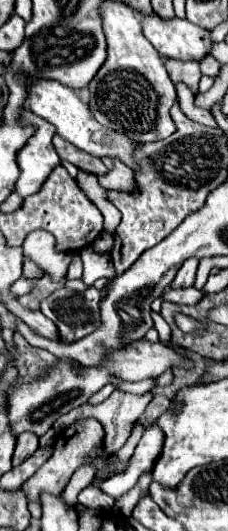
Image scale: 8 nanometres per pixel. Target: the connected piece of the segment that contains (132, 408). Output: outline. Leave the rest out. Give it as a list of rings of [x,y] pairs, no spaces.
[[[115,389],[107,401],[101,405],[93,407],[89,403],[77,407],[75,411],[69,411],[67,415],[59,417],[53,425],[55,431],[69,427],[73,423],[73,417],[97,417],[101,425],[105,427],[104,447],[109,453],[117,453],[125,441],[131,435],[131,425],[133,421],[145,411],[149,401],[153,399],[153,393],[143,393],[143,395],[133,395]]]

